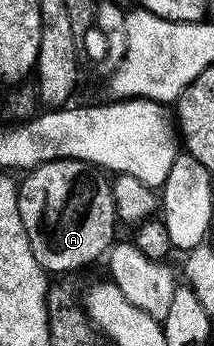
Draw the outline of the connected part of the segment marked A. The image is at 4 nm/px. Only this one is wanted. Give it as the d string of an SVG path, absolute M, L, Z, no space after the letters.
M49 161L29 170L18 187L20 219L28 231L28 243L36 263L47 274L70 273L81 265L90 265L115 244L113 191L103 170L87 161Z

